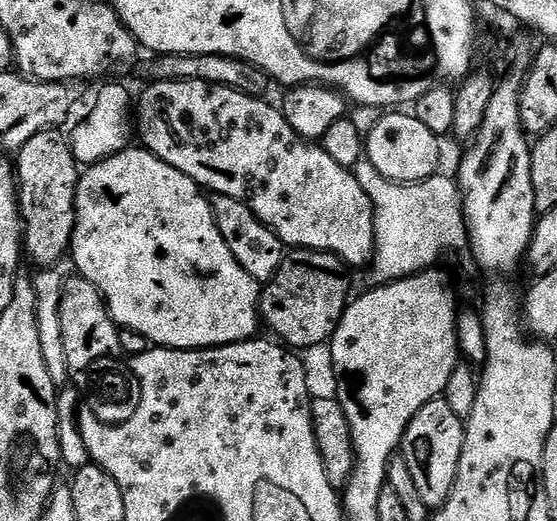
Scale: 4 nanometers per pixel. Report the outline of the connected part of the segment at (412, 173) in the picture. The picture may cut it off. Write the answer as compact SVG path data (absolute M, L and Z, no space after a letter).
M386 112L381 115L380 124L364 138L364 154L373 161L377 170L389 182L422 182L439 173L438 161L442 158L439 135L432 133L410 112Z

